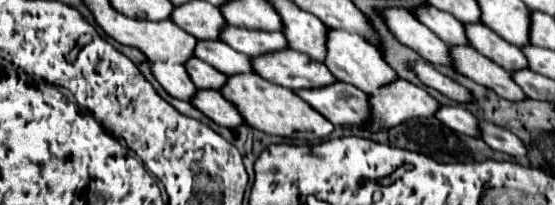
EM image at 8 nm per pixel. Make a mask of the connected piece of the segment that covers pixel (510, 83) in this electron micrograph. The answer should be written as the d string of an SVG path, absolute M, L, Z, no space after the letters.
M452 48L452 58L456 60L456 72L486 88L492 88L498 96L510 102L522 102L528 98L524 90L514 82L510 72L506 72L502 66L482 56L474 48Z

